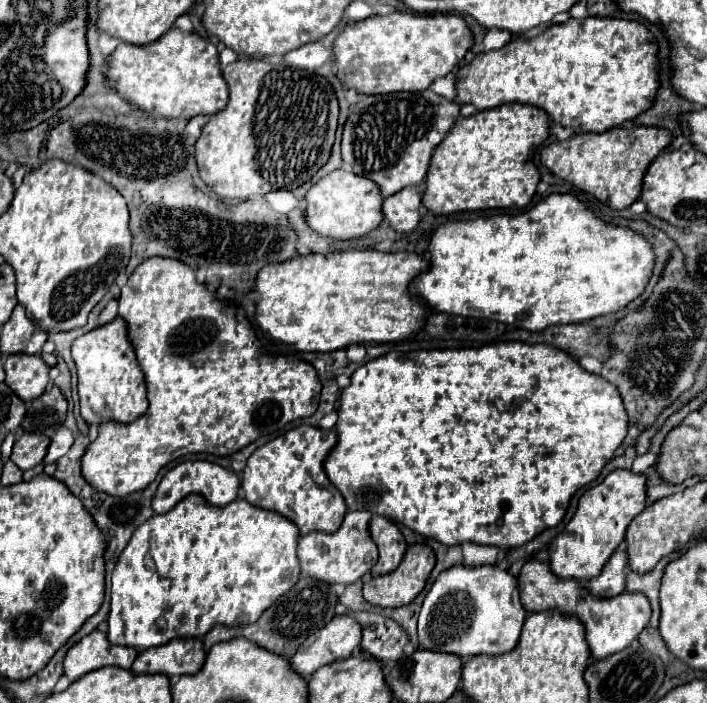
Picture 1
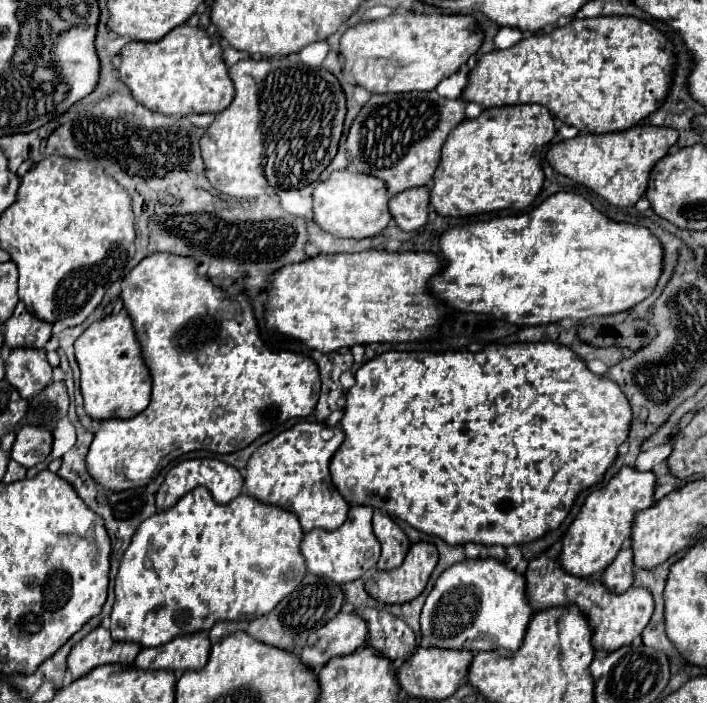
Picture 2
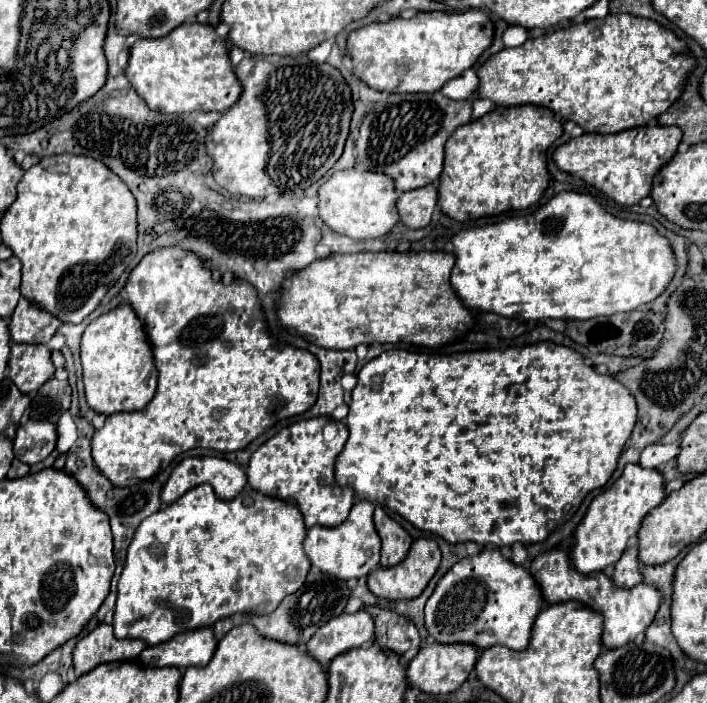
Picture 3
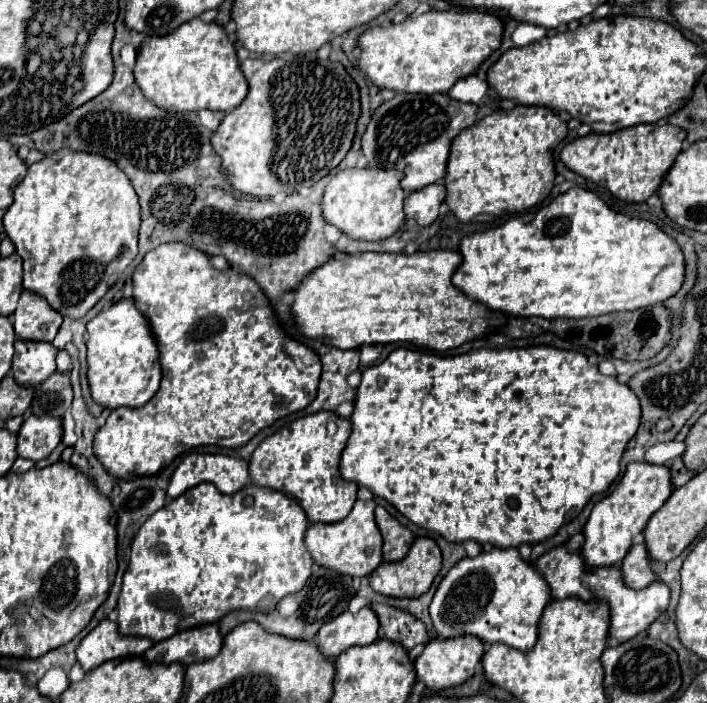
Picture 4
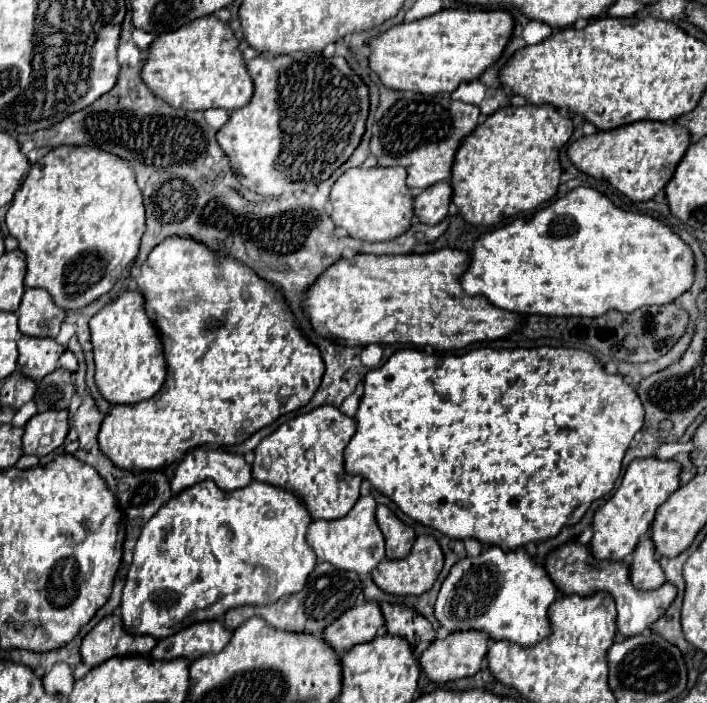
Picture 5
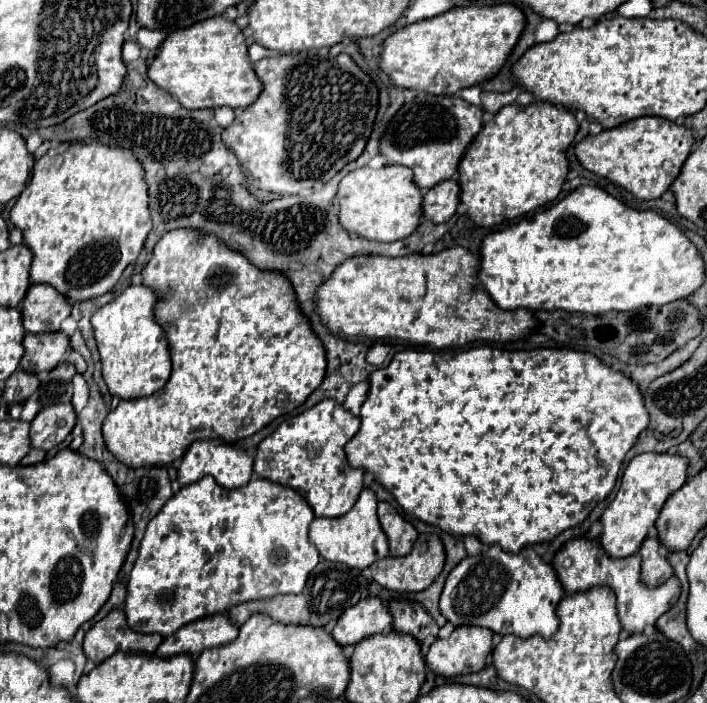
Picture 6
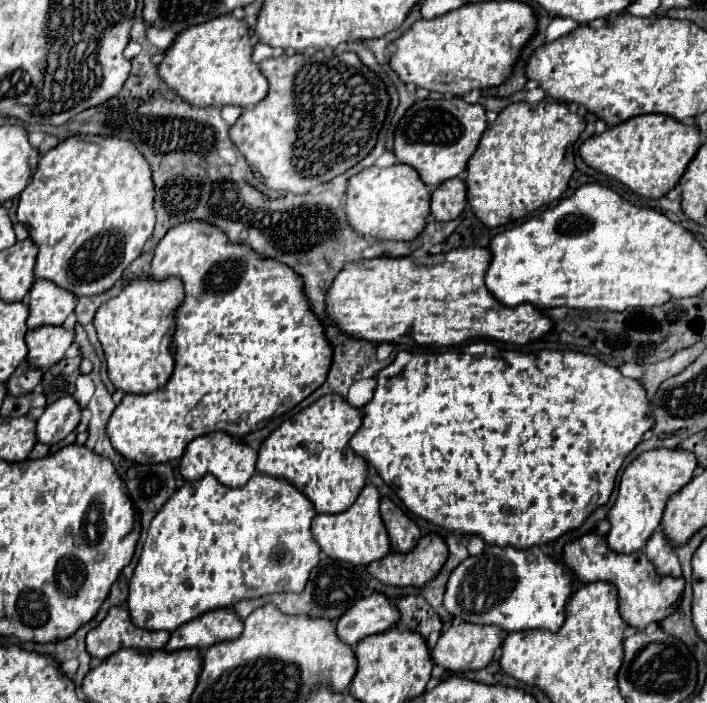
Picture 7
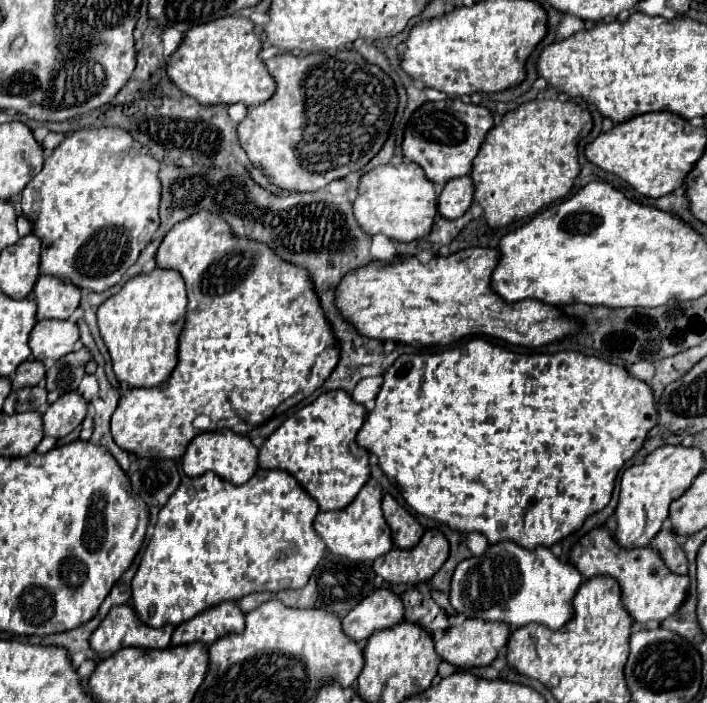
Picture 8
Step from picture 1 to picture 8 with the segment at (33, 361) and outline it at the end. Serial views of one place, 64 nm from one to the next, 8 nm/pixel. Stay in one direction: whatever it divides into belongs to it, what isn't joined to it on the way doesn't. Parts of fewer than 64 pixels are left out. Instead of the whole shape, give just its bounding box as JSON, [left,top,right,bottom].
[30,320,78,362]

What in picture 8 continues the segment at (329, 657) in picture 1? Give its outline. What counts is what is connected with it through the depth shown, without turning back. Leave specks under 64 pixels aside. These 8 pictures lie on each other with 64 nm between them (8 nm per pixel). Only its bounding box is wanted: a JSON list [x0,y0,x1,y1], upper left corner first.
[342,590,404,644]

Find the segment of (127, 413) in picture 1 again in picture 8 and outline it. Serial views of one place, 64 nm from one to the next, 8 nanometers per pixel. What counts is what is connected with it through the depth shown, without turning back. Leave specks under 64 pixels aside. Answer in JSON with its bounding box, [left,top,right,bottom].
[98,270,186,388]

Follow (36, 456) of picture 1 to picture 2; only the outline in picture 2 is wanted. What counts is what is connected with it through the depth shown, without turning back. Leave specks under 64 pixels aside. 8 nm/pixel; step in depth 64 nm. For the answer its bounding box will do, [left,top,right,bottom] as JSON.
[12,426,52,468]

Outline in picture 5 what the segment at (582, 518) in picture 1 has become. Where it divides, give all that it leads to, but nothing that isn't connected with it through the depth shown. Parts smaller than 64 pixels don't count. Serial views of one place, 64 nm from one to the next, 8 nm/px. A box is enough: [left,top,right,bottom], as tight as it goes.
[590,458,680,562]

